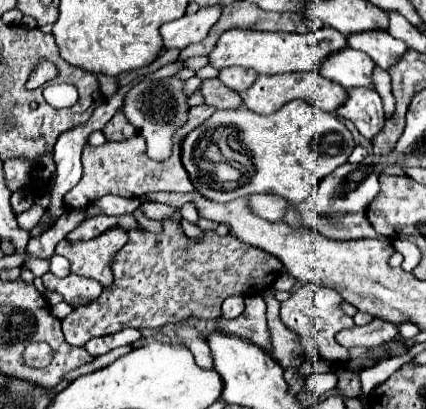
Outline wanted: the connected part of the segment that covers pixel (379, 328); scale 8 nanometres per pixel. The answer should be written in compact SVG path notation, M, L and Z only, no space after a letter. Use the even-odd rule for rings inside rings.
M374 319L372 323L358 327L354 325L352 329L344 329L338 333L338 343L352 349L352 347L376 347L382 345L398 335L398 327L394 323Z

